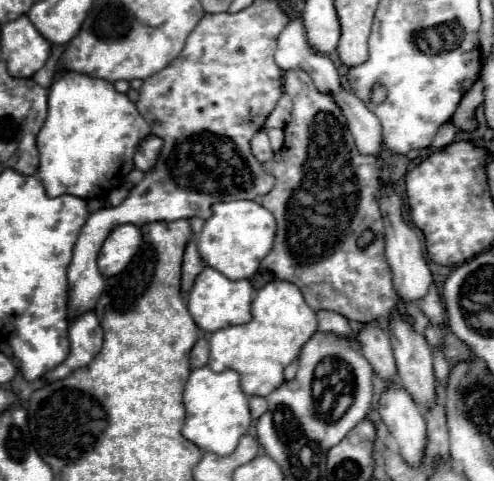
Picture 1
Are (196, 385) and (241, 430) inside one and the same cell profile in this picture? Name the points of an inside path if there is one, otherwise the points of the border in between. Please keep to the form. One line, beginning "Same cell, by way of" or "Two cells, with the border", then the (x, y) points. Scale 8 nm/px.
Same cell, by way of (220, 411), (245, 421)

